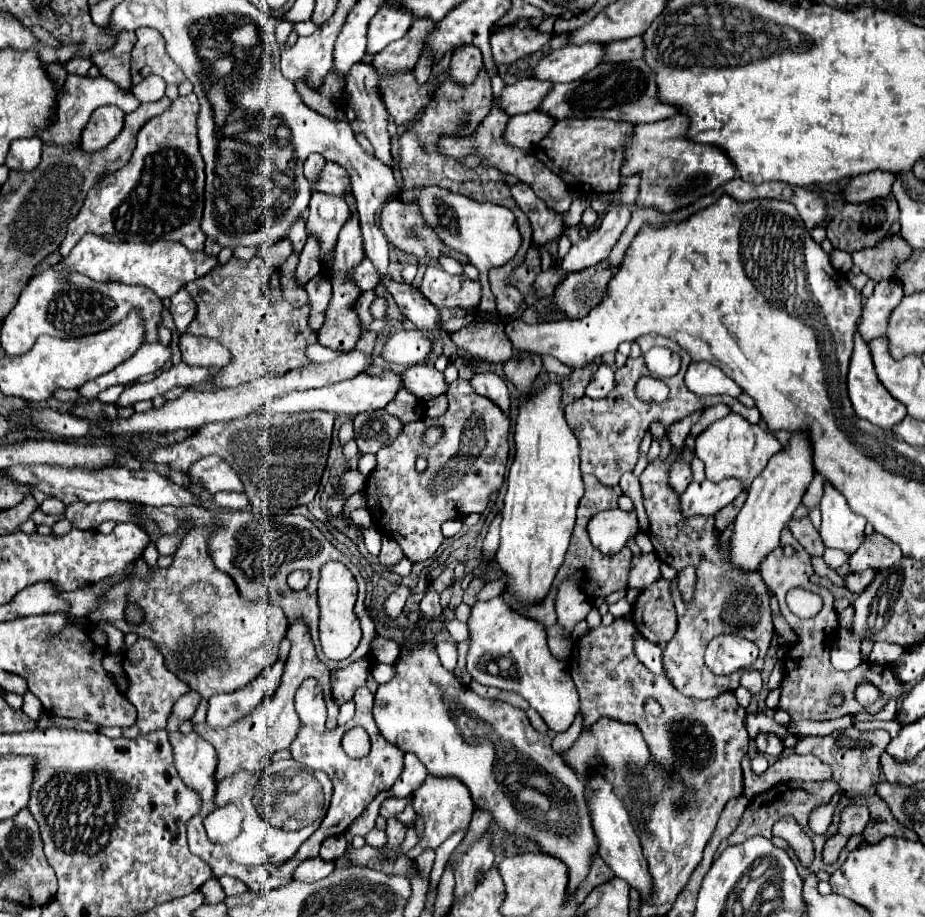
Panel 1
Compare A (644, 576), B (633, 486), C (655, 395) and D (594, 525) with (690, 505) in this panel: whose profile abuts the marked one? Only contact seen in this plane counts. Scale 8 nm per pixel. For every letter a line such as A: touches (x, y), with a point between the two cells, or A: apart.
A: apart
B: apart
C: apart
D: apart

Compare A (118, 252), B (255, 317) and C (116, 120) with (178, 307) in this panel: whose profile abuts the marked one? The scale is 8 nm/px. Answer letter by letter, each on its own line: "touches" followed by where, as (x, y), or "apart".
A: touches (175, 293)
B: touches (195, 305)
C: apart

